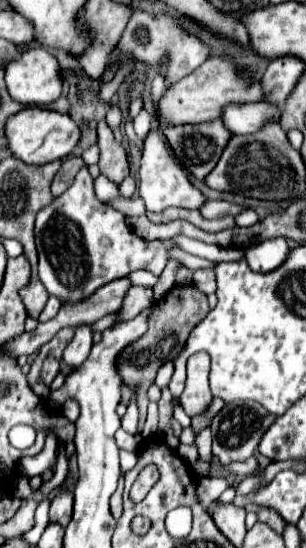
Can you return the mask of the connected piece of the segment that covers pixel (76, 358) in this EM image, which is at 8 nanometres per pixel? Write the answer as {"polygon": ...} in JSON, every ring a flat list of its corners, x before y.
{"polygon":[[77,326,73,340,67,344,67,348,63,352,65,364,71,366,71,368,79,366,87,358,87,352,91,350,91,346,93,346,93,332,91,332,91,328,89,326]]}

